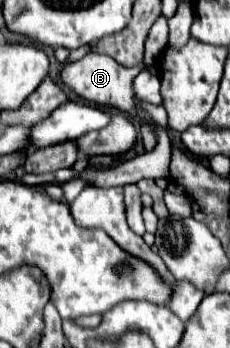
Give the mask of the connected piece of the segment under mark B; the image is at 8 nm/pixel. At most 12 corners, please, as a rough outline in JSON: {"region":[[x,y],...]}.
{"region":[[89,53],[61,71],[61,83],[79,97],[115,107],[139,125],[143,147],[157,135],[133,109],[133,79],[127,68]]}

